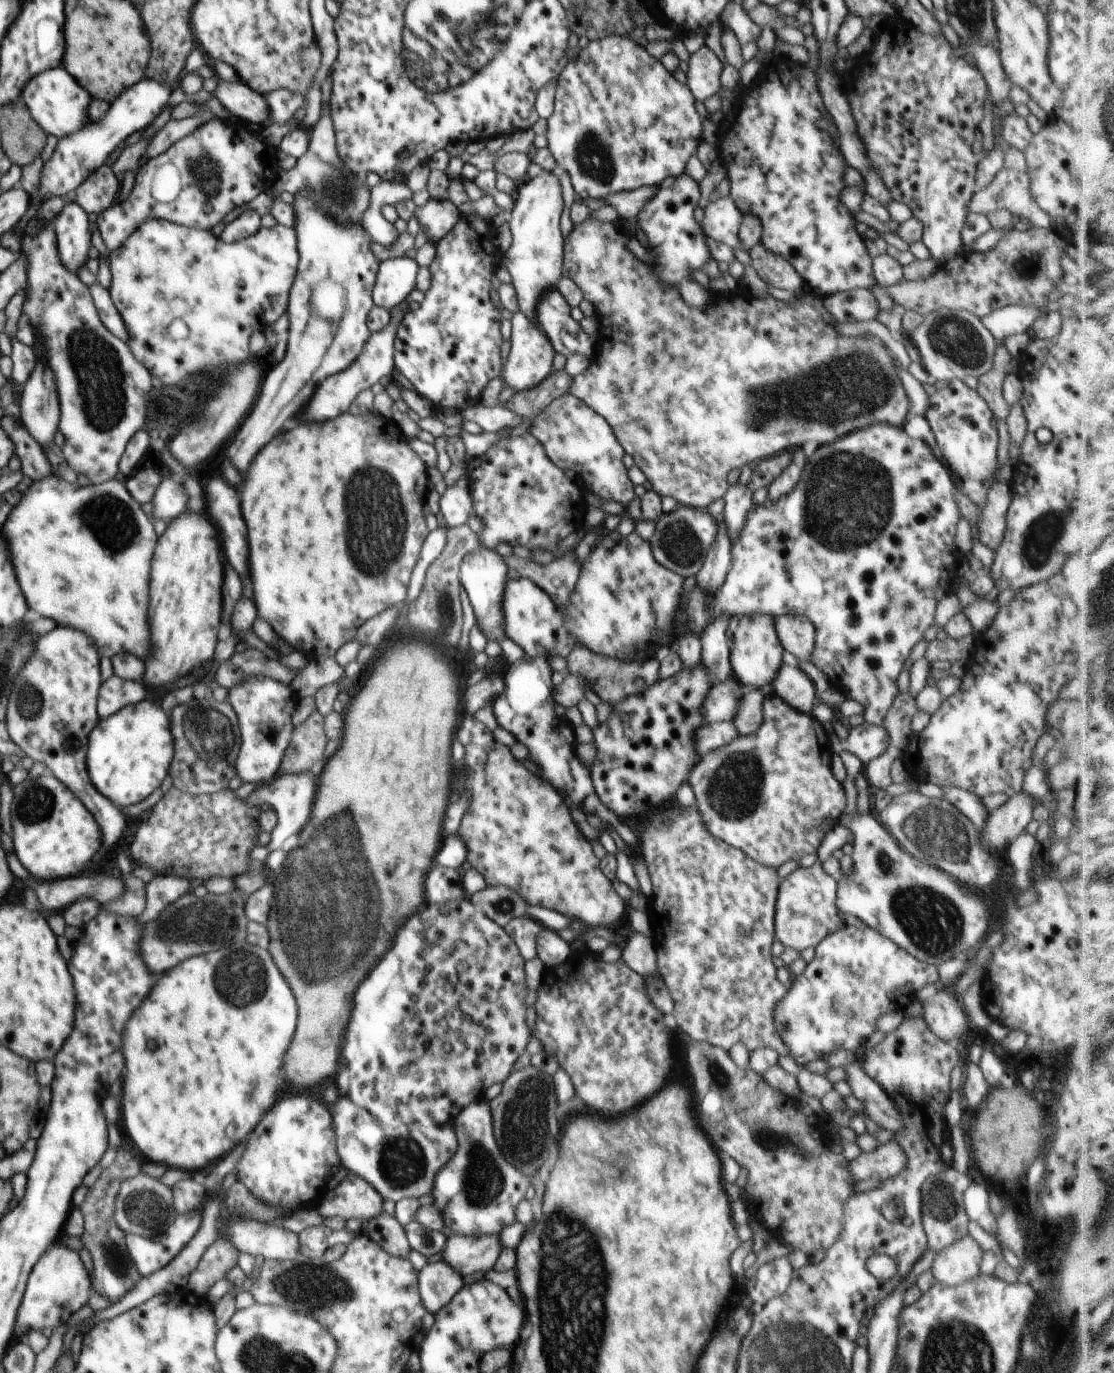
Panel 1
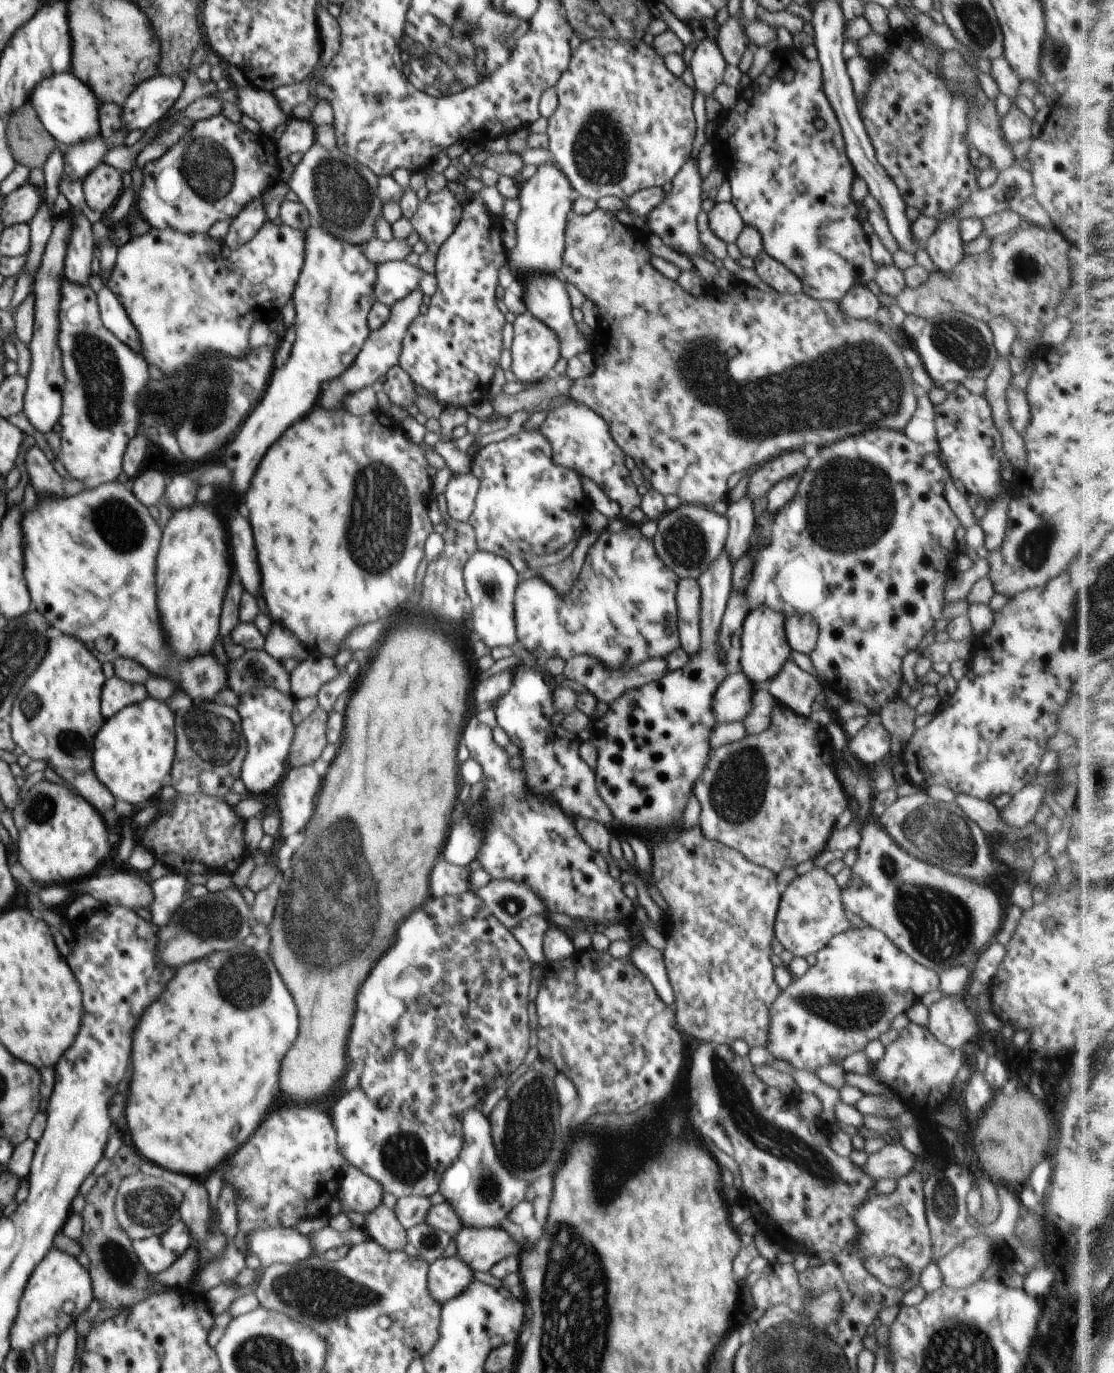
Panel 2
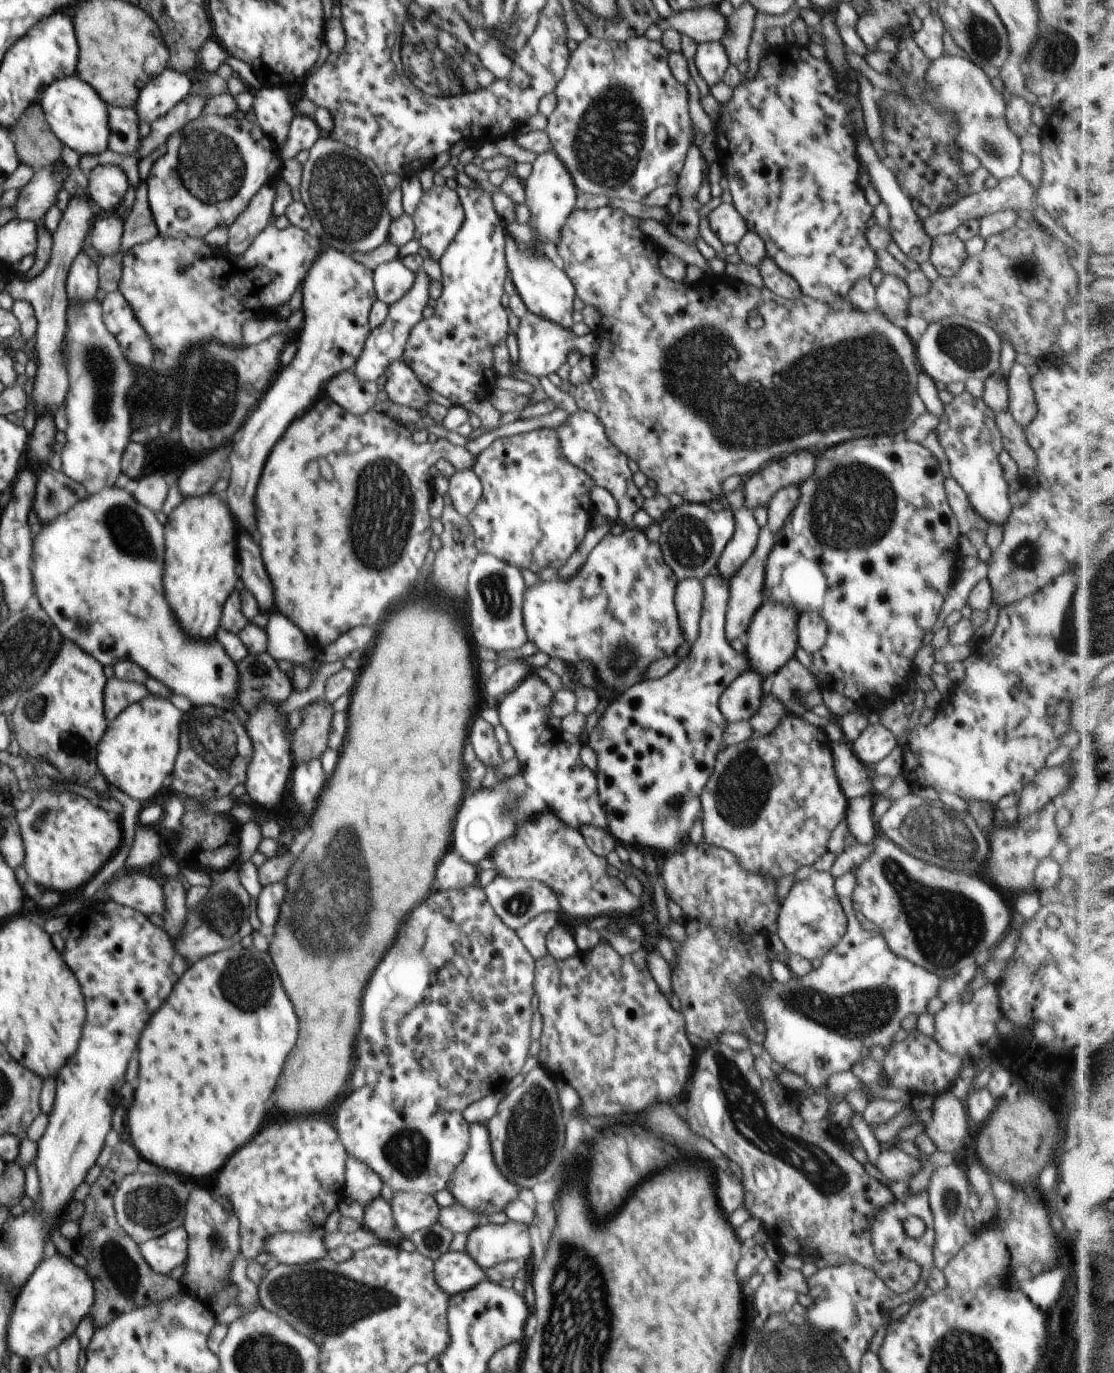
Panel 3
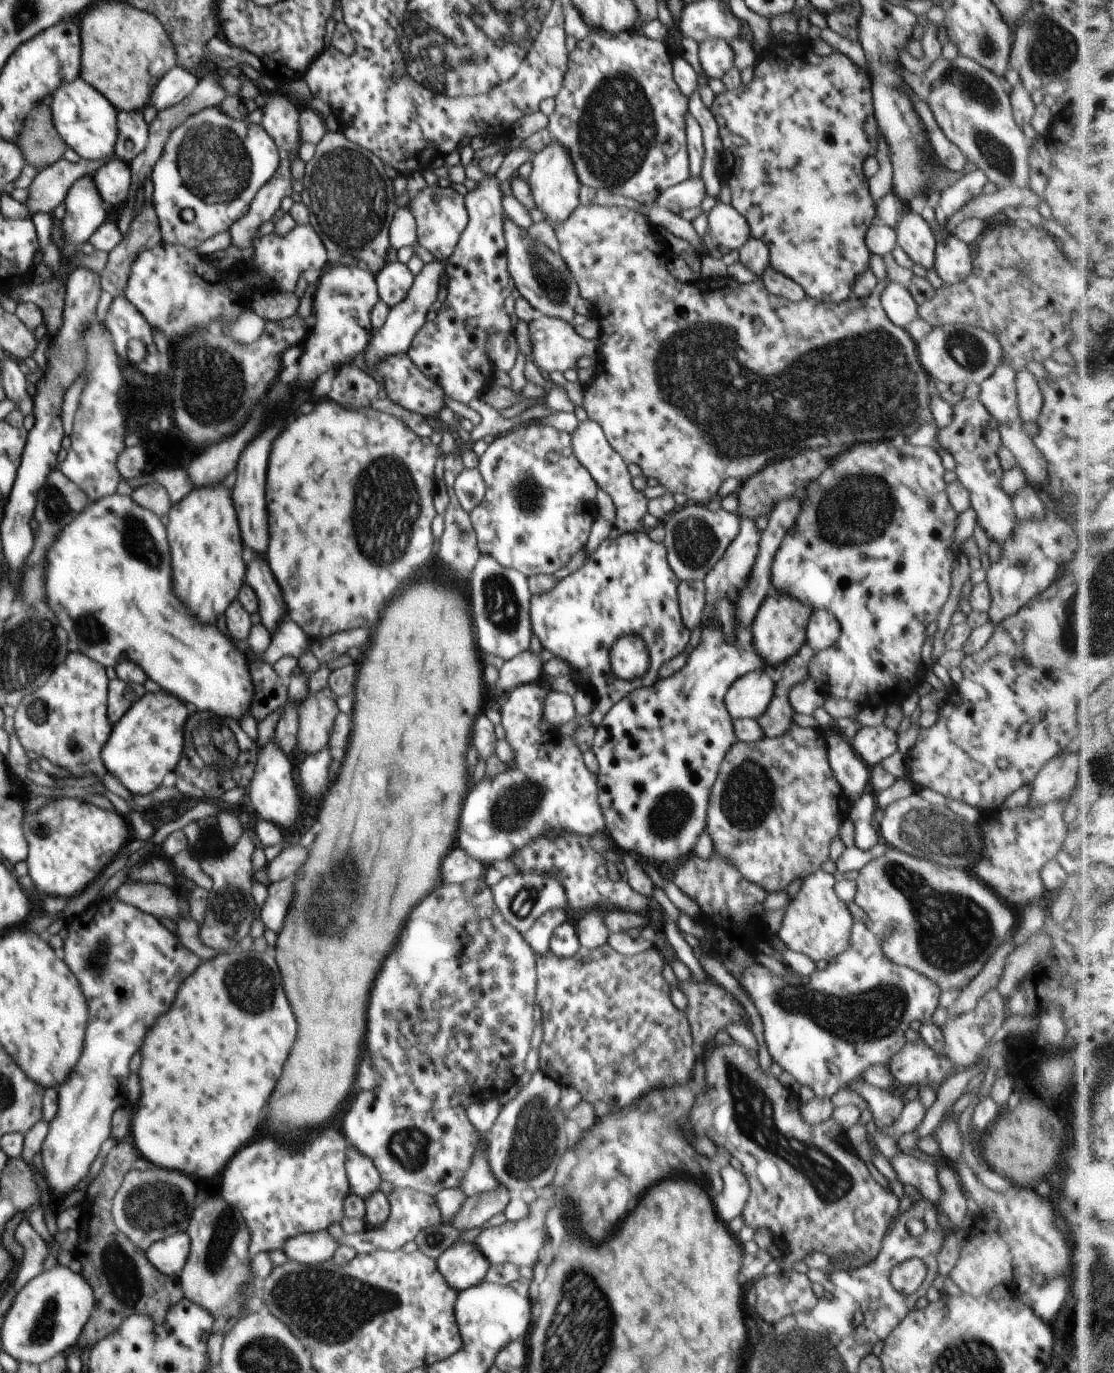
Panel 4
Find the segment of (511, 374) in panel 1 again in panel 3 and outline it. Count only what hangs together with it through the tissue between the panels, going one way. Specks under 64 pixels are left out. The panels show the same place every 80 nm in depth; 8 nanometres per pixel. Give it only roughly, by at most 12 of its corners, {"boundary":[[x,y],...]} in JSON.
{"boundary":[[530,312],[521,318],[519,367],[539,379],[594,356],[595,332],[571,329]]}

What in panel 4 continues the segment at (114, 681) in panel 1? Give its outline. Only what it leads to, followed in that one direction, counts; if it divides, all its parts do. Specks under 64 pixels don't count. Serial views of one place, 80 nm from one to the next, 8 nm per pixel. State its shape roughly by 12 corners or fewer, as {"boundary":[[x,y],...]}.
{"boundary":[[109,680],[107,717],[115,725],[146,692]]}

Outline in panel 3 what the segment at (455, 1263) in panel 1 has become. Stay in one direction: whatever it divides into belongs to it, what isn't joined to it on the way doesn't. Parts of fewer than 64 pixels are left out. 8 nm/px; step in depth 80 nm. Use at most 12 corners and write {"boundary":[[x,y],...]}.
{"boundary":[[484,1221],[464,1252],[485,1272],[536,1258],[529,1226]]}

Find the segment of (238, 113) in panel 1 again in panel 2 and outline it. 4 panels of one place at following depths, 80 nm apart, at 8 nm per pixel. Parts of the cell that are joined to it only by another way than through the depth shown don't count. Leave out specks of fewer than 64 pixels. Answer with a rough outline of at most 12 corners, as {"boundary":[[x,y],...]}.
{"boundary":[[236,87],[242,114],[270,136],[287,122],[273,91]]}

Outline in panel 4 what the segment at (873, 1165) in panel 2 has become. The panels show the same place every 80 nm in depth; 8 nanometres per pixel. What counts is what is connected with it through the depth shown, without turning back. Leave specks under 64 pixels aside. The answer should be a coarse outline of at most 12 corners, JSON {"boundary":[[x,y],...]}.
{"boundary":[[902,1152],[889,1162],[926,1201],[943,1198],[938,1166]]}

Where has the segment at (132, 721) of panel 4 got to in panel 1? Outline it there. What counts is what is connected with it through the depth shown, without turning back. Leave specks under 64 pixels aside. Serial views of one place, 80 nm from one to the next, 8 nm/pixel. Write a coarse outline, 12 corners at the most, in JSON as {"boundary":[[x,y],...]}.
{"boundary":[[148,697],[89,734],[92,784],[118,808],[159,793],[174,751]]}

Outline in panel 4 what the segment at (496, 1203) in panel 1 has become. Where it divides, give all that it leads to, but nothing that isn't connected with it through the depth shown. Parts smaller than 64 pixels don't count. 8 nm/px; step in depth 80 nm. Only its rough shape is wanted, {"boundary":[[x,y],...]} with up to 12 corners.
{"boundary":[[479,1144],[459,1187],[467,1198],[500,1186]]}

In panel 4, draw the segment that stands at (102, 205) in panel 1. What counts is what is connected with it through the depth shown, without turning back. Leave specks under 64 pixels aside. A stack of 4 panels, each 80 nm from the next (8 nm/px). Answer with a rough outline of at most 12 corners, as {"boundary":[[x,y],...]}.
{"boundary":[[109,159],[93,174],[102,200],[126,204],[131,168]]}

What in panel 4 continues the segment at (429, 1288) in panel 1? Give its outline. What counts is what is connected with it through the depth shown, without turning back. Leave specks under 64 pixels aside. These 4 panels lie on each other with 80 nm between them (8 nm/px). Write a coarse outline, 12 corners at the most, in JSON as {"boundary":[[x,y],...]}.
{"boundary":[[459,1238],[436,1262],[458,1292],[484,1281],[492,1266]]}

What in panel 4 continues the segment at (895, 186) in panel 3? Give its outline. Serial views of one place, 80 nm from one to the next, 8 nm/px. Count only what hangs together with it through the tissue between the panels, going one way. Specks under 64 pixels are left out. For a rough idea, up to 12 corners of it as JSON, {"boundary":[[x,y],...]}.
{"boundary":[[908,205],[894,227],[897,244],[926,269],[938,242],[932,227]]}

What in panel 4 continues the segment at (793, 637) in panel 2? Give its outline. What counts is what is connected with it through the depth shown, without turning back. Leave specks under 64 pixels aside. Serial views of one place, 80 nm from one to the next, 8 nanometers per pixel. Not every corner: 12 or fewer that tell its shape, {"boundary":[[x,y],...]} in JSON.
{"boundary":[[814,611],[806,642],[815,653],[833,645],[841,635],[838,619]]}

